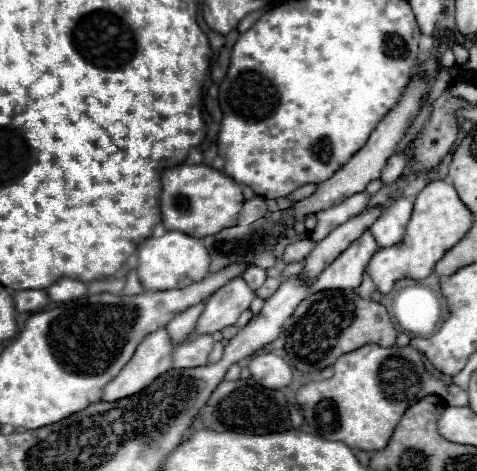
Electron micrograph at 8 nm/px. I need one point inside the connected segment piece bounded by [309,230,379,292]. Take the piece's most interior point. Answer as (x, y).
(345, 273)

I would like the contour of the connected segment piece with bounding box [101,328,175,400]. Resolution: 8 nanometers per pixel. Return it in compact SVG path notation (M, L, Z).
M159 328L151 332L135 350L133 358L125 364L115 380L105 386L101 400L119 400L131 396L133 392L141 392L147 388L161 372L171 368L171 354L175 344L167 328Z

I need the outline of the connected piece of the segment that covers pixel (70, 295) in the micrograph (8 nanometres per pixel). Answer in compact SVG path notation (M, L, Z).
M61 278L53 286L47 288L47 294L53 302L67 302L67 300L77 300L87 292L87 284L73 280L73 278Z

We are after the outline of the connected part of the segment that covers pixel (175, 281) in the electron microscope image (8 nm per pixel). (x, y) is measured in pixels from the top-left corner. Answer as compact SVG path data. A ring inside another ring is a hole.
M165 232L159 238L147 238L137 250L139 264L137 274L147 290L171 290L185 288L189 284L201 282L209 274L209 252L199 238L183 232Z

